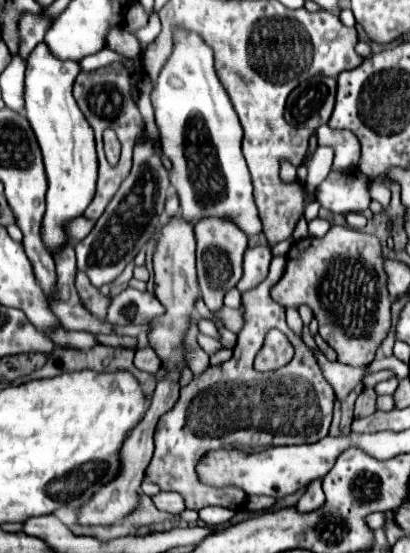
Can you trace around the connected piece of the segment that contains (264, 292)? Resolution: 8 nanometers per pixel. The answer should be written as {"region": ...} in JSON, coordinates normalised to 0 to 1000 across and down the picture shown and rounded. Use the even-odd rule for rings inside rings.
{"region":[[[688,463],[668,467],[659,474],[659,492],[649,499],[644,510],[634,510],[620,524],[595,528],[590,532],[590,561],[595,561],[595,590],[580,600],[580,618],[566,633],[566,647],[556,655],[541,655],[532,662],[507,662],[488,680],[473,680],[468,691],[459,698],[449,698],[439,705],[439,720],[434,731],[424,731],[420,741],[410,741],[400,752],[390,752],[390,763],[380,770],[380,788],[376,788],[376,828],[361,843],[356,861],[380,872],[390,879],[390,886],[410,886],[410,890],[434,890],[449,908],[454,919],[463,922],[488,922],[498,915],[546,915],[556,922],[580,922],[595,911],[600,893],[585,882],[571,879],[551,879],[551,882],[517,882],[502,879],[483,868],[478,861],[478,839],[483,832],[507,817],[507,814],[537,814],[537,810],[585,810],[600,817],[634,817],[644,810],[659,807],[702,807],[702,803],[761,803],[785,796],[790,788],[800,788],[800,774],[810,763],[810,738],[815,738],[815,705],[810,698],[795,691],[776,651],[766,644],[766,637],[737,618],[732,608],[722,608],[693,575],[693,553],[683,553],[678,546],[668,546],[659,539],[659,521],[688,503],[698,488],[698,470]],[[659,593],[678,593],[688,597],[707,618],[717,618],[722,640],[717,647],[663,673],[629,673],[620,665],[620,649],[644,620],[644,608]],[[605,705],[615,709],[615,749],[600,749],[605,741]],[[571,738],[580,741],[580,752],[590,763],[605,763],[605,770],[595,774],[576,774],[571,778]]]}

